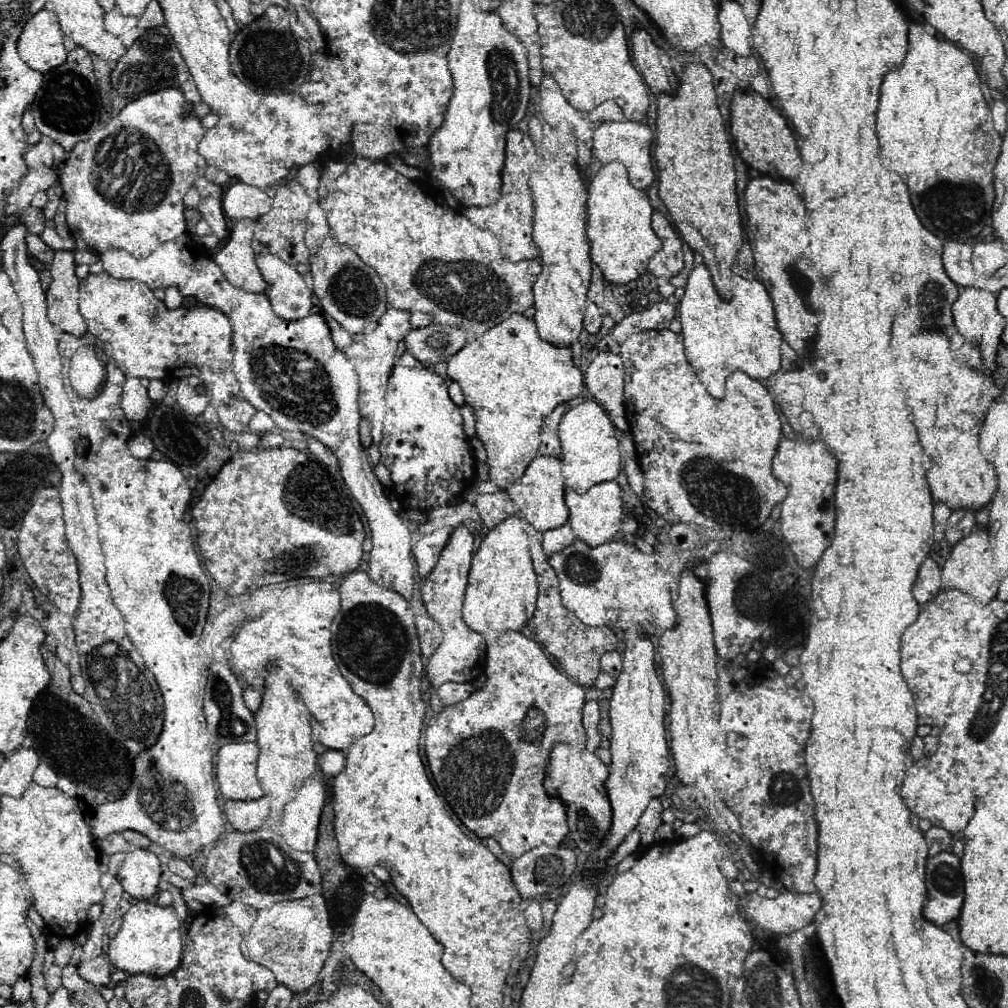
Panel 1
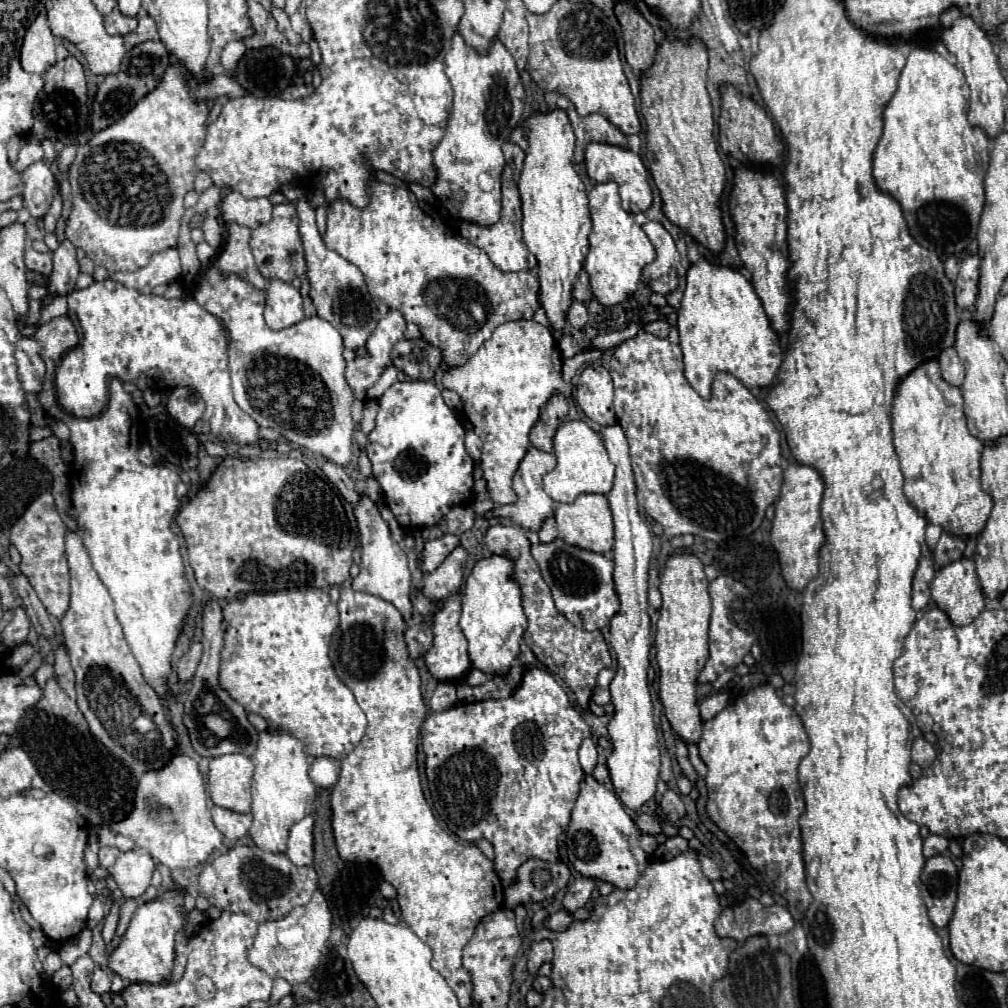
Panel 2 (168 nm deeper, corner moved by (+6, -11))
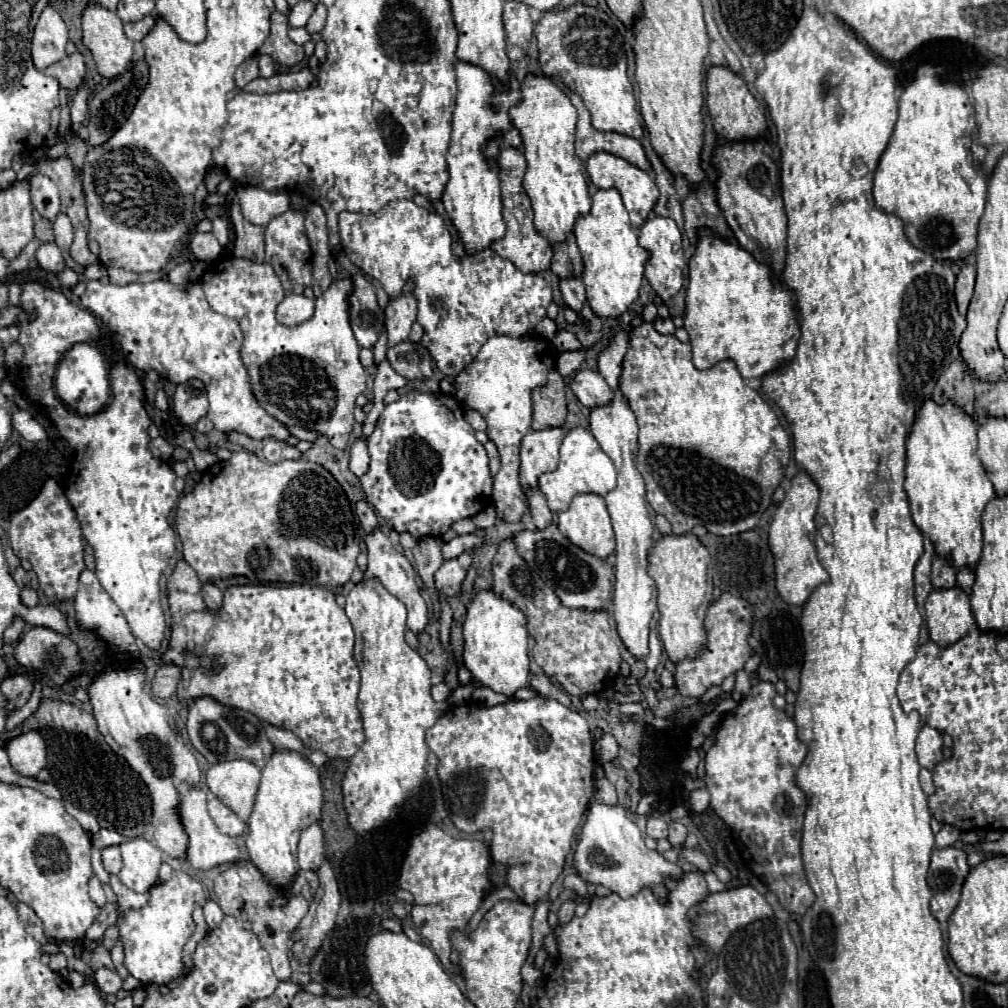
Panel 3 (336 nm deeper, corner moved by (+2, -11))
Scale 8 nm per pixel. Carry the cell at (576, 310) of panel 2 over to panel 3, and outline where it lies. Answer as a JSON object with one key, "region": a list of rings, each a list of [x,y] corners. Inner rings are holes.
{"region":[[[569,278],[569,280],[561,280],[561,294],[563,294],[563,300],[565,304],[579,312],[583,308],[583,304],[587,302],[587,296],[585,296],[585,286],[579,278]]]}

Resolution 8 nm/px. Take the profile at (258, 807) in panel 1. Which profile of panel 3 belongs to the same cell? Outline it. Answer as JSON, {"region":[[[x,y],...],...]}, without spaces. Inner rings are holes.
{"region":[[[217,798],[209,800],[209,816],[213,818],[213,822],[217,824],[217,828],[223,834],[227,834],[231,838],[237,838],[237,836],[245,834],[247,824],[235,812],[231,812],[225,804],[221,804]]]}

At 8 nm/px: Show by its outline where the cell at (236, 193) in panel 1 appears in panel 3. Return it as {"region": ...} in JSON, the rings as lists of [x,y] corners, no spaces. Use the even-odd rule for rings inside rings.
{"region":[[[239,188],[237,200],[243,212],[243,218],[251,224],[265,226],[279,214],[289,208],[289,194],[285,192],[267,192],[261,188]]]}

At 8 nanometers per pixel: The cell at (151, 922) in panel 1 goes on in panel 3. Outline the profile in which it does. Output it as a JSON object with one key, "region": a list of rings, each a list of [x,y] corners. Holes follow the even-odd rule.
{"region":[[[173,872],[173,876],[151,888],[147,906],[129,910],[117,920],[119,936],[125,946],[125,968],[143,984],[169,984],[181,972],[181,952],[195,930],[193,904],[205,904],[207,896],[203,884],[187,872]]]}

